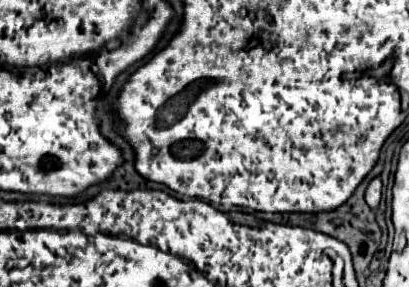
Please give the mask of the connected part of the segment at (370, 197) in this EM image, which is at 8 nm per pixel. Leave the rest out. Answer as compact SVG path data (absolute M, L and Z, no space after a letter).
M376 177L376 179L370 181L370 185L368 185L368 189L366 189L366 203L370 205L372 211L378 209L380 197L382 197L382 181Z

